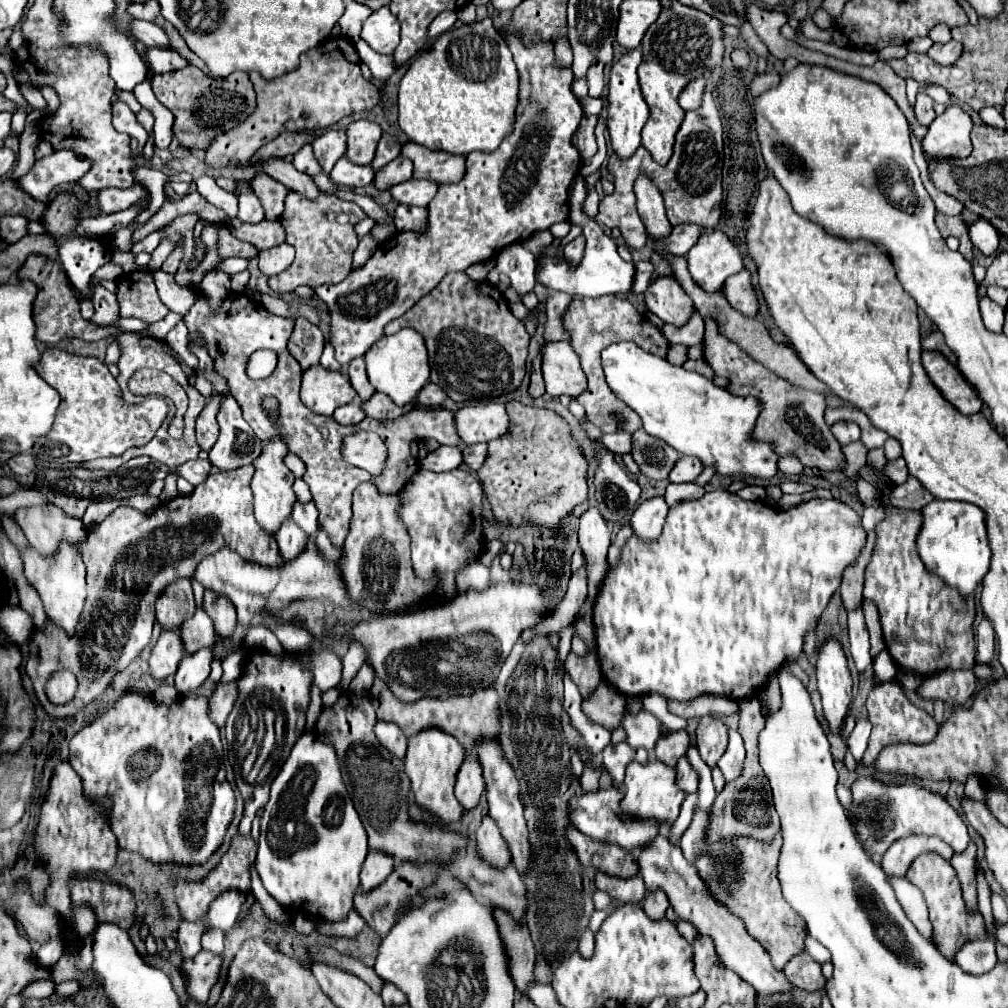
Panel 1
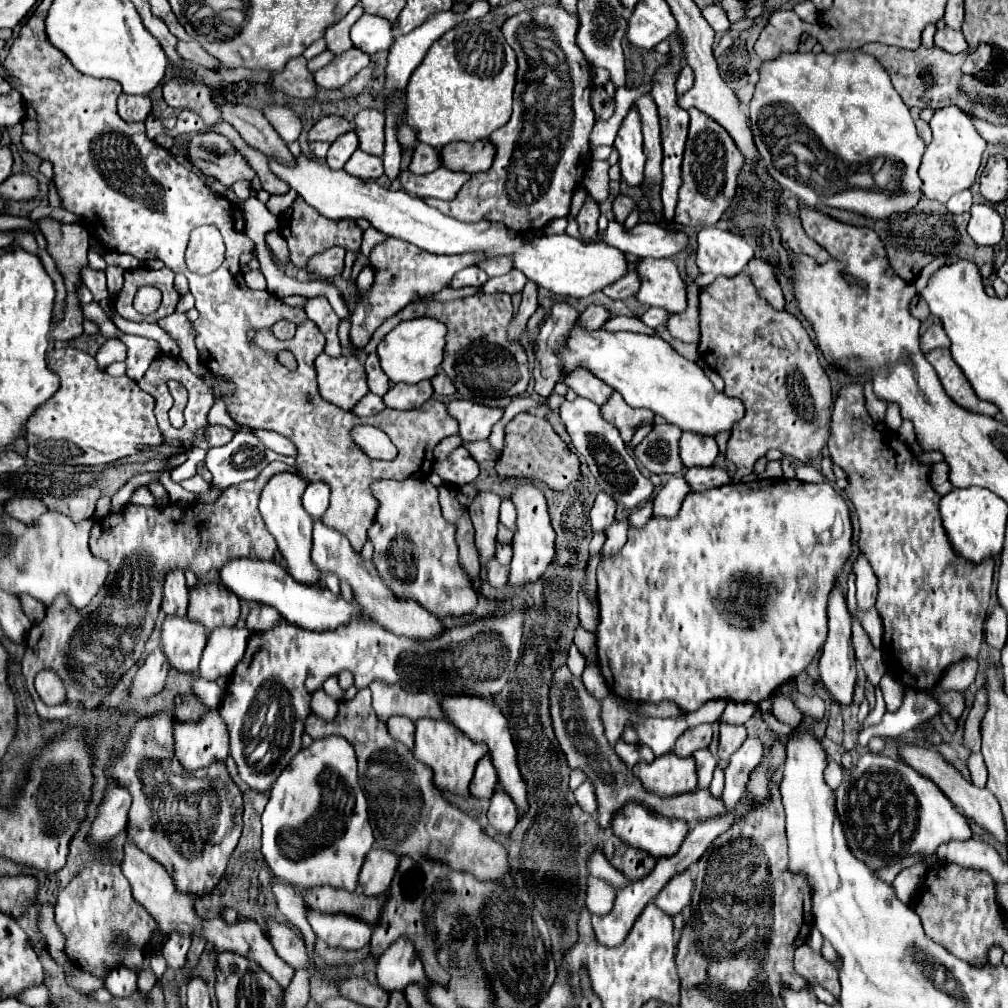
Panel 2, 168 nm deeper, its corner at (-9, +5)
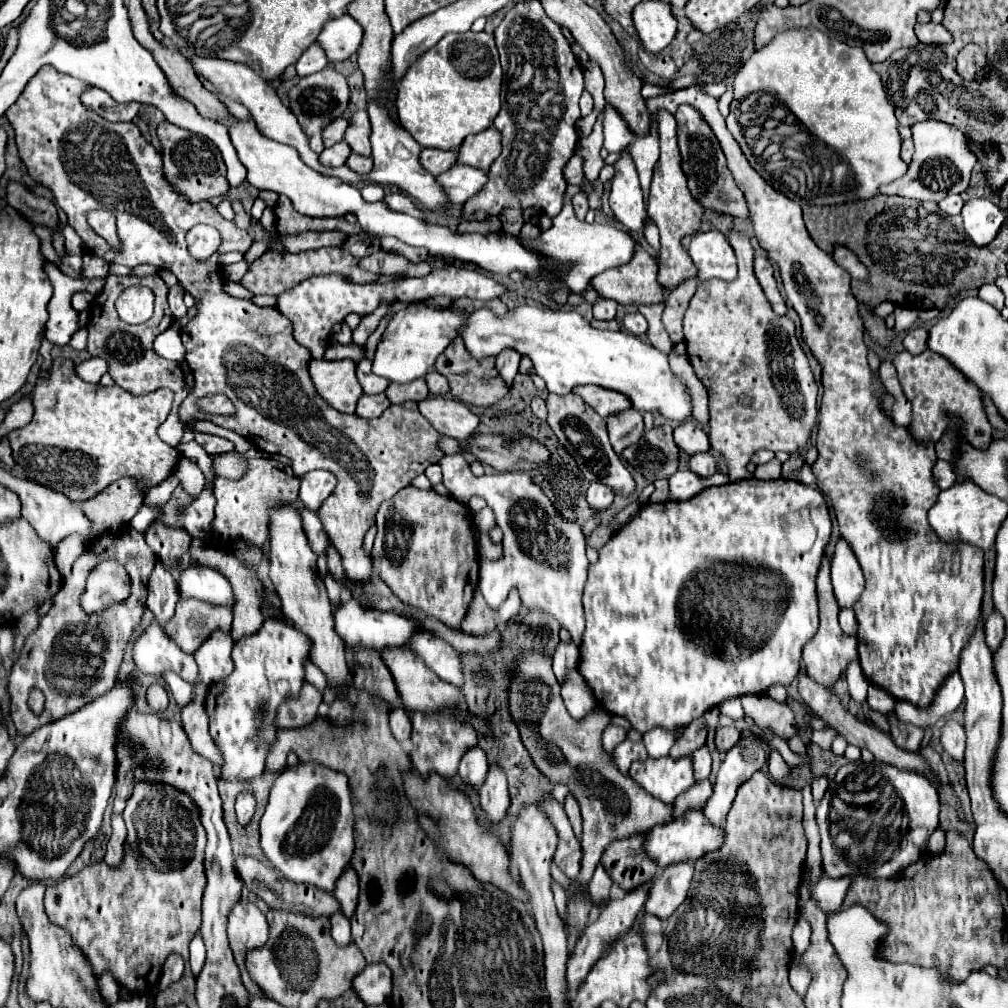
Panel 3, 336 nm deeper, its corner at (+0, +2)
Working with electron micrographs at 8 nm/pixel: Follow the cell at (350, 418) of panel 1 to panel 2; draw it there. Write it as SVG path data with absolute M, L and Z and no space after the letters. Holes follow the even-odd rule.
M368 393L368 395L364 395L364 397L360 399L360 403L356 403L356 407L352 409L352 413L358 415L358 417L366 417L366 415L376 415L376 413L380 413L384 407L386 407L386 405L384 405L382 397L378 397L378 395L374 395L374 393Z

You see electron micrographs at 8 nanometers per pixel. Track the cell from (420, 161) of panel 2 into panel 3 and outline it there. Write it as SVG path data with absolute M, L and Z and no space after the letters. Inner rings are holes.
M423 150L421 164L433 176L447 172L457 160L457 150Z

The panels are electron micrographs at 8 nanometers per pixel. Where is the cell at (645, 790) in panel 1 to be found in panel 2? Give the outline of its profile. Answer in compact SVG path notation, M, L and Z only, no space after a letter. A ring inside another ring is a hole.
M674 753L656 757L652 763L640 761L634 769L634 775L660 797L682 795L696 789L696 765L694 757L678 757Z

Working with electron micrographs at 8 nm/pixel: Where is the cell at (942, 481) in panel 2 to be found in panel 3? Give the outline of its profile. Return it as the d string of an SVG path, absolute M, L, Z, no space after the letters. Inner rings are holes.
M937 460L935 462L933 478L935 478L935 482L937 482L937 486L941 490L947 490L947 488L951 488L957 482L957 474L955 474L955 470L951 474L951 470L953 470L953 466L949 462L945 462L945 460Z

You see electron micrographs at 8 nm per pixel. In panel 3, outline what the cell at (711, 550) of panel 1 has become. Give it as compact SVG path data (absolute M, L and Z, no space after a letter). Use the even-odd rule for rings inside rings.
M737 480L723 486L711 486L689 500L667 500L667 502L647 502L639 508L631 520L621 526L613 538L599 550L597 564L589 566L589 576L585 582L583 606L585 606L585 632L579 644L579 674L591 688L597 704L609 714L623 716L641 734L663 726L665 730L679 730L691 720L701 718L707 710L719 706L723 700L739 698L745 694L765 694L771 686L789 686L797 678L801 668L801 650L807 640L813 638L819 626L815 576L831 536L831 516L823 494L811 486L795 480Z

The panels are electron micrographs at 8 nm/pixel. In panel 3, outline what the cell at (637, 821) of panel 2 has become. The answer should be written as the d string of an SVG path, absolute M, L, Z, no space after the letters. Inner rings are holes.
M689 810L679 820L667 822L663 826L655 826L647 836L649 838L645 840L645 850L655 862L659 862L661 868L675 864L675 862L699 860L703 854L715 852L715 850L719 850L719 846L723 846L723 826L721 828L711 826L701 810Z

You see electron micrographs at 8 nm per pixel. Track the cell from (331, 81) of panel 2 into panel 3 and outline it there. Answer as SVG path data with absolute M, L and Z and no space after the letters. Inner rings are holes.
M327 66L327 68L319 70L319 72L315 72L315 74L299 78L291 86L291 90L289 90L289 108L297 116L301 128L309 136L313 152L317 152L317 154L321 154L323 148L325 148L323 146L323 136L321 136L323 126L333 122L335 118L343 116L347 106L349 106L349 86L347 86L347 80L333 66Z

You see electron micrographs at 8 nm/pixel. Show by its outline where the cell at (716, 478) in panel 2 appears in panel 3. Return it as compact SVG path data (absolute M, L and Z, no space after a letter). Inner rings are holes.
M699 452L691 456L691 472L699 476L711 476L715 474L715 458L711 452Z

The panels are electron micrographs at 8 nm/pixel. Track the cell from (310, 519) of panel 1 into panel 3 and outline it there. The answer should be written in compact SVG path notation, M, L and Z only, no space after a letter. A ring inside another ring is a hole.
M313 470L313 472L307 472L303 478L301 478L301 492L299 492L299 502L317 512L319 506L323 504L325 498L331 496L331 492L335 490L337 486L337 478L327 472L327 470Z

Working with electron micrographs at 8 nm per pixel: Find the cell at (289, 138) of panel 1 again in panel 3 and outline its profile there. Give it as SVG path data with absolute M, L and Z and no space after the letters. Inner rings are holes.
M345 118L333 120L333 122L323 130L323 142L325 142L325 148L329 148L329 146L341 142L341 140L343 140L343 134L345 134L345 130L347 130L347 126L349 126L349 122L347 122Z

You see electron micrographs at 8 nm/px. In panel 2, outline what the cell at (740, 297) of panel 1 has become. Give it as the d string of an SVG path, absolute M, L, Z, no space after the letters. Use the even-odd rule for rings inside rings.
M752 259L746 269L748 269L748 277L752 279L754 287L758 289L758 295L762 299L766 299L774 309L782 311L784 309L784 295L782 295L782 289L776 281L772 267L764 259Z

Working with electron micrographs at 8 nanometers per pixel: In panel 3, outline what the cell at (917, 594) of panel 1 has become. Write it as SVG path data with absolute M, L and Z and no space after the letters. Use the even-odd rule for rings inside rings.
M703 82L691 88L677 90L673 94L651 98L645 102L647 110L651 114L657 114L659 110L675 114L677 106L685 102L703 114L721 142L737 186L743 190L749 202L749 212L759 246L765 248L769 260L779 264L787 298L801 318L803 340L807 342L813 358L823 368L823 398L817 424L819 458L813 464L813 474L817 478L819 490L829 496L841 536L851 544L851 550L855 552L865 576L865 590L853 606L859 626L859 664L871 684L883 688L897 700L907 700L917 708L927 708L933 704L933 698L943 680L957 670L959 652L965 648L967 640L975 632L983 598L983 550L967 542L943 542L941 538L935 538L935 532L927 522L927 512L937 502L937 496L941 492L939 486L935 486L931 474L931 468L937 460L935 444L915 440L905 426L897 426L883 410L883 396L887 394L887 390L881 384L879 376L871 374L871 368L867 364L867 346L863 342L865 324L859 314L859 302L851 292L851 274L839 268L827 252L819 250L819 246L811 242L801 218L799 202L779 194L751 168L735 138L727 130L725 118L717 110L717 100L703 94L701 86Z

